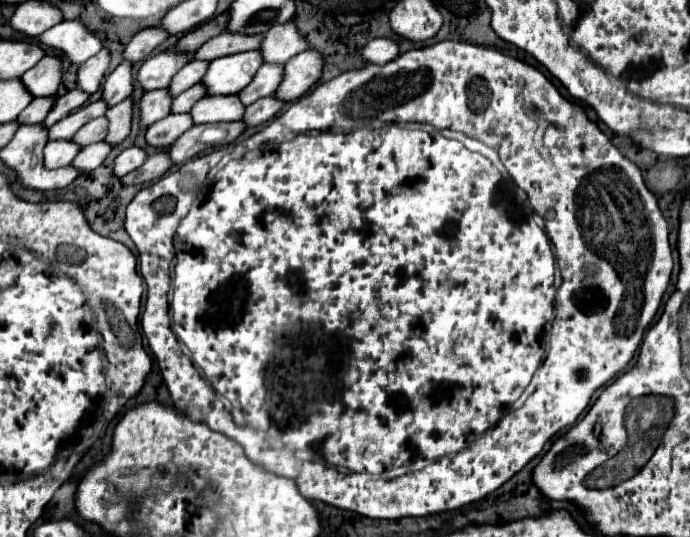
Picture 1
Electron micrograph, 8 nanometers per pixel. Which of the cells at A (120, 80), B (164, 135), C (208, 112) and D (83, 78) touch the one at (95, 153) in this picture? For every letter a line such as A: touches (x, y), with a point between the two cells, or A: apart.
A: apart
B: apart
C: apart
D: apart

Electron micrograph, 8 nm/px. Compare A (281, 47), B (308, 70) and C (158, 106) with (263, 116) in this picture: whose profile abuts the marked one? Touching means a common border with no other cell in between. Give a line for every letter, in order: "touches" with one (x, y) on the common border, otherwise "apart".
A: apart
B: touches (279, 98)
C: apart

